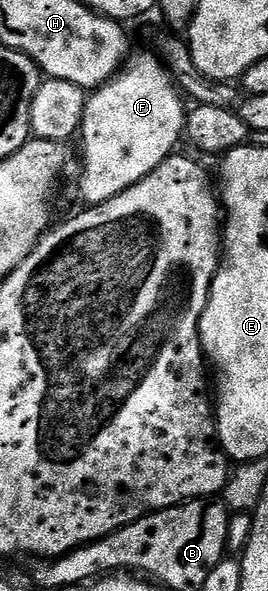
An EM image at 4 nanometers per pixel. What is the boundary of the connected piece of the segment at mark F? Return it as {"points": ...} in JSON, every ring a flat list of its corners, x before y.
{"points":[[152,50,135,52,112,79,95,89,84,102,78,133,80,160,84,163,80,196,88,206,106,202,142,182,177,151,176,143,186,132,185,101,164,61]]}

